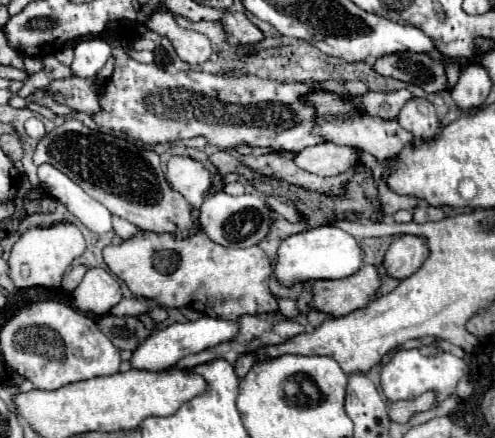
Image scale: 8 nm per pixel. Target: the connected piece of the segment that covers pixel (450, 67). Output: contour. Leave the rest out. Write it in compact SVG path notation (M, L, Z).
M451 62L446 65L446 76L447 76L447 90L451 91L455 84L458 82L460 75L460 68L457 62Z

